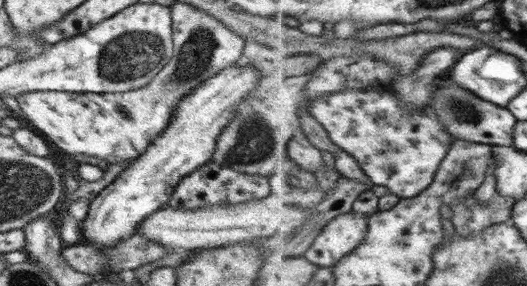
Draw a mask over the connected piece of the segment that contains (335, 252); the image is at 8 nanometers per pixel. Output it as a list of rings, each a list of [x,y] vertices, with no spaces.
[[[364,213],[341,214],[318,233],[304,256],[320,267],[333,267],[366,240],[368,231],[369,217]]]

